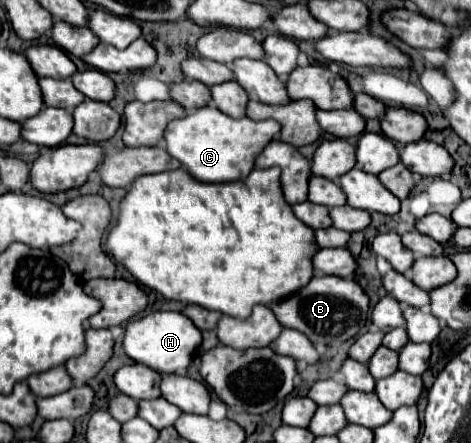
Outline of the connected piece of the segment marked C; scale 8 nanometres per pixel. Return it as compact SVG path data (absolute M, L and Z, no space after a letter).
M206 105L188 113L182 119L170 121L166 127L166 151L178 159L192 177L224 183L224 181L242 181L254 169L254 161L264 147L280 135L278 121L254 121L254 119L232 119L226 113L218 111L216 105Z

